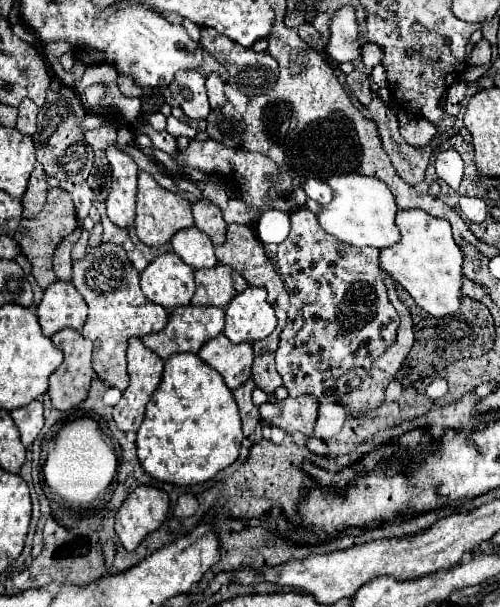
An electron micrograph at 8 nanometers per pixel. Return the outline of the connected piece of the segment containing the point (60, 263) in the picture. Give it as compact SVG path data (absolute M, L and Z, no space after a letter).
M75 229L71 235L67 235L55 249L55 257L53 257L53 269L55 269L55 275L61 279L61 281L71 281L71 265L73 265L73 259L71 259L71 249L73 245L77 243L81 235L81 229Z

